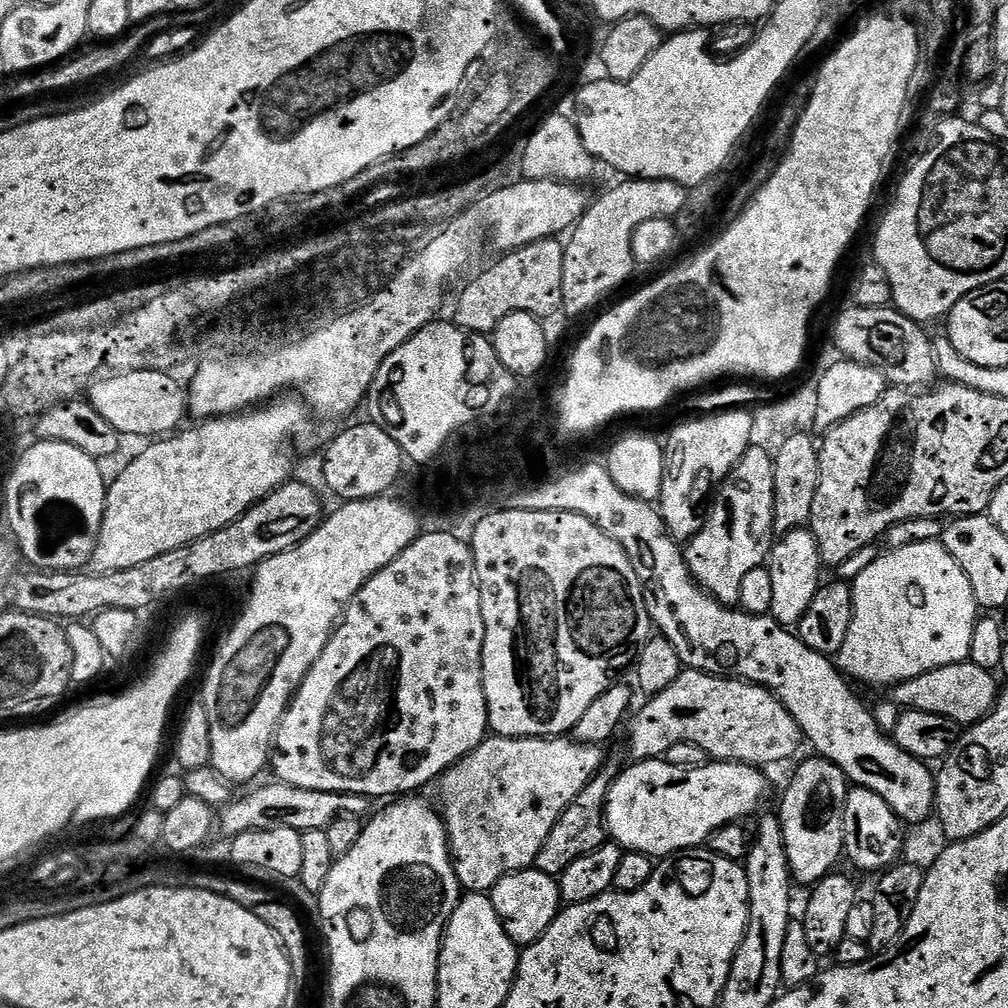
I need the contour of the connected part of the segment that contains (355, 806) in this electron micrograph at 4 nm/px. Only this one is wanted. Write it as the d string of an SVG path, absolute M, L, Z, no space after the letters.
M271 782L265 788L256 788L249 796L233 799L218 812L218 828L235 838L247 832L273 832L279 828L298 830L301 834L319 828L331 829L331 824L339 816L369 815L369 797L350 796L343 792L323 792L322 790L302 790L289 784Z

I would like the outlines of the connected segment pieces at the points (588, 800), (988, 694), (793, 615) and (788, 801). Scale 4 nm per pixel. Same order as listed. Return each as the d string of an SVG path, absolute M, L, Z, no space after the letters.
M597 775L592 783L581 790L578 798L566 806L538 854L534 866L539 872L559 878L566 866L570 866L570 862L598 850L609 839L608 826L604 822L604 803L608 801L608 789L612 786L613 777L604 775Z
M971 662L951 664L938 670L930 670L901 684L893 684L890 692L897 709L938 714L942 718L950 718L958 726L971 726L984 719L996 706L998 683L996 684L994 677L996 676L991 671Z
M799 528L793 532L785 532L773 543L772 552L768 555L766 567L770 570L771 579L771 617L783 626L792 630L802 622L806 610L810 610L810 602L814 602L814 594L822 586L820 580L820 551L814 534L808 528Z
M813 755L812 760L804 760L796 768L792 776L792 785L784 792L784 805L778 809L784 845L786 846L786 858L792 871L792 879L797 885L808 884L815 886L823 876L829 875L832 868L839 862L844 851L844 811L846 810L846 798L850 781L843 770L834 766L834 762L824 759L822 756Z

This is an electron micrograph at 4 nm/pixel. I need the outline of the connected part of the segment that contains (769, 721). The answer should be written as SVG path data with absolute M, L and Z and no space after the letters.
M684 670L668 689L653 695L647 702L649 704L637 716L635 713L630 720L632 752L637 761L663 757L670 750L670 746L693 744L706 750L706 754L716 762L765 766L764 764L780 764L783 760L790 759L799 750L800 744L802 745L798 722L794 722L784 703L767 688L762 688L759 684L749 684L747 680Z

